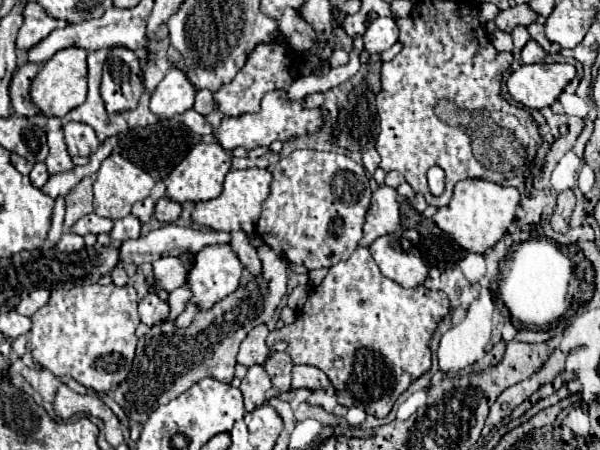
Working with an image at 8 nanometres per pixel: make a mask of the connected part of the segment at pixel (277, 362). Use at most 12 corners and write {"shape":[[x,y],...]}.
{"shape":[[273,353],[265,365],[277,391],[291,391],[293,361]]}

